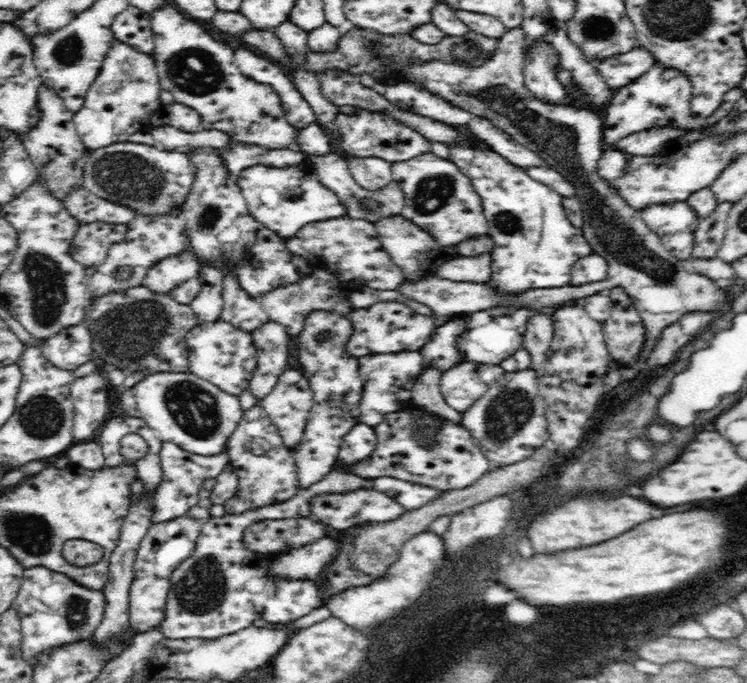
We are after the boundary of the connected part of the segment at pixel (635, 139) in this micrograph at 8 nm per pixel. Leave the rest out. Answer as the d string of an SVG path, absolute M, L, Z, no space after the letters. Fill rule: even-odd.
M650 128L646 132L638 132L634 136L626 136L622 140L616 142L616 148L628 154L636 154L636 156L648 156L648 154L656 154L664 144L678 140L682 136L686 136L690 130L680 130L680 128Z

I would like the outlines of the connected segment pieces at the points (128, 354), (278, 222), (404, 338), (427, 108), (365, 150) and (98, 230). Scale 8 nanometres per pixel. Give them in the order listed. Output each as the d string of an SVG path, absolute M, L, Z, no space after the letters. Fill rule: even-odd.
M144 285L134 286L120 292L106 293L100 298L91 298L90 306L86 308L84 323L91 332L95 354L99 354L106 364L124 372L190 372L185 334L194 326L198 326L200 321L188 304L179 303L176 299L156 293Z
M258 163L242 170L236 179L250 214L262 226L274 230L280 238L292 238L302 226L310 222L346 216L346 206L332 190L322 186L322 183L318 184L319 180L314 176L312 172L304 172L300 166L276 168Z
M394 301L379 302L364 310L354 310L352 322L354 322L354 334L346 344L346 350L350 350L350 354L354 356L419 351L429 341L430 335L437 327L434 324L435 320L430 316L408 308L406 303Z
M362 74L360 80L364 86L382 94L386 101L390 100L392 104L399 106L402 110L414 112L420 116L428 116L428 118L434 118L434 120L450 124L450 126L466 126L474 116L466 110L460 110L460 108L448 104L446 100L442 100L426 90L420 90L412 82L400 82L400 84L390 86L390 84L376 82L368 74Z
M360 108L355 109L356 114L340 113L336 116L338 136L333 139L338 146L354 157L376 157L391 163L410 160L420 154L430 152L430 142L420 132L400 124L390 114L380 111L368 111Z
M81 224L72 239L70 256L82 266L98 266L106 260L110 246L126 238L126 230L126 224Z

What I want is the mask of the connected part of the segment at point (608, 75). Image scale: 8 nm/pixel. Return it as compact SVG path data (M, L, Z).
M638 46L630 52L620 53L596 62L598 73L610 88L620 88L648 72L654 64L652 54Z

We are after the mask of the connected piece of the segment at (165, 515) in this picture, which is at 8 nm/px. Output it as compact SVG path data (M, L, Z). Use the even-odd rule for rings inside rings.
M172 442L162 443L159 456L162 476L161 481L153 492L154 496L150 498L150 501L152 501L150 517L152 524L158 524L158 522L166 522L168 520L174 520L174 518L182 517L188 510L197 506L200 501L200 490L202 490L204 480L208 480L208 478L216 479L230 462L228 450L216 456L203 457L189 454L186 450L179 448Z

